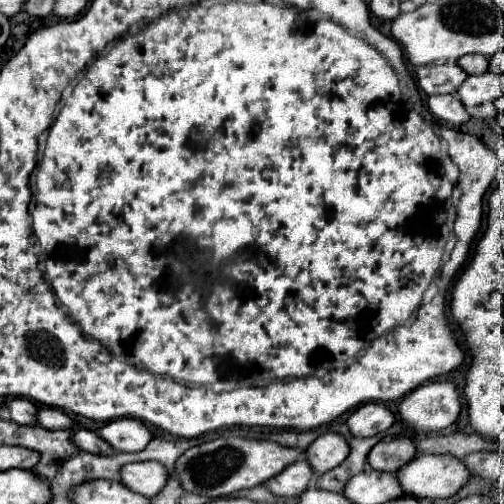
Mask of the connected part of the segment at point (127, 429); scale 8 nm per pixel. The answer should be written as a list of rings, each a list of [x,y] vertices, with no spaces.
[[[126,417],[106,423],[100,429],[100,437],[116,451],[134,453],[134,451],[142,451],[150,443],[152,433],[142,421]]]

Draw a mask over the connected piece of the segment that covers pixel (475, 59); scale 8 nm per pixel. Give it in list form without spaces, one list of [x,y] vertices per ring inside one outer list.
[[[464,55],[458,59],[458,65],[468,73],[468,75],[480,75],[488,71],[488,57],[484,55]]]

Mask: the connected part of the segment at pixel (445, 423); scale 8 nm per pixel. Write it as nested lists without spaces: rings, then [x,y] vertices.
[[[428,381],[402,399],[398,413],[418,433],[442,431],[458,419],[460,395],[448,381]]]

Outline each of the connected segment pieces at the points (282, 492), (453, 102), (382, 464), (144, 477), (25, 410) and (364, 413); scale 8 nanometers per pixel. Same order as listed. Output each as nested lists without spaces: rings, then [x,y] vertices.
[[[294,461],[274,479],[268,479],[264,487],[276,497],[298,497],[308,487],[312,475],[314,471],[306,461]]]
[[[432,95],[428,99],[428,107],[430,113],[450,125],[462,125],[470,119],[470,115],[466,113],[464,105],[460,103],[460,99],[456,95]]]
[[[386,437],[376,443],[368,455],[368,465],[374,471],[396,473],[416,457],[416,447],[408,437]]]
[[[140,461],[140,463],[130,463],[122,467],[120,471],[120,481],[124,487],[130,487],[130,491],[146,495],[148,499],[154,497],[164,485],[166,485],[168,473],[166,467],[158,461]]]
[[[10,399],[6,401],[10,419],[18,425],[34,425],[36,423],[36,405],[28,399]]]
[[[364,403],[346,421],[350,433],[358,437],[372,437],[384,433],[392,423],[394,415],[382,403]]]

